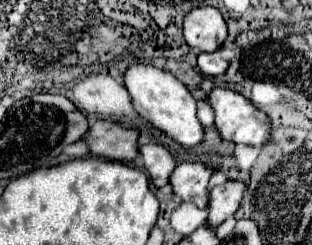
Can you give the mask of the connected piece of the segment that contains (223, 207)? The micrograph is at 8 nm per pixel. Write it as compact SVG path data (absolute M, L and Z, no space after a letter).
M226 180L224 184L214 186L210 190L210 214L206 222L210 226L220 226L226 218L234 216L242 204L244 192L246 184L242 180Z

